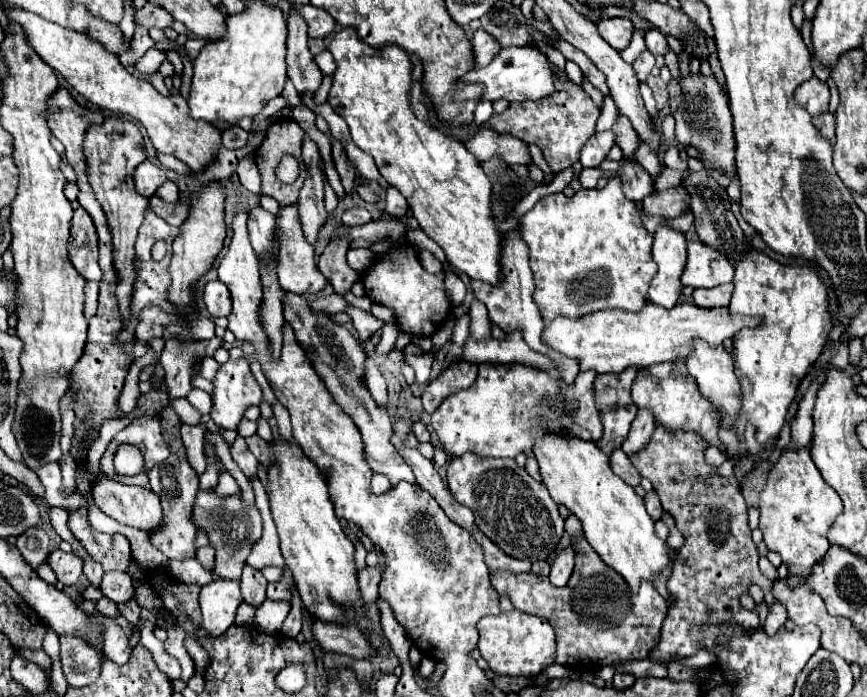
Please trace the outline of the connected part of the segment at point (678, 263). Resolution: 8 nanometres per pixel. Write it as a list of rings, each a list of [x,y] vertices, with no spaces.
[[[669,226],[655,230],[653,260],[659,266],[649,284],[649,302],[663,308],[673,308],[679,302],[683,284],[681,274],[687,264],[687,240],[685,234]]]

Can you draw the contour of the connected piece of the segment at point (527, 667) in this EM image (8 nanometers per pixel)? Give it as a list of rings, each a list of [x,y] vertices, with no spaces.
[[[519,610],[501,612],[499,616],[485,616],[477,622],[479,652],[495,674],[505,676],[537,676],[555,662],[555,632],[545,618],[527,616]]]

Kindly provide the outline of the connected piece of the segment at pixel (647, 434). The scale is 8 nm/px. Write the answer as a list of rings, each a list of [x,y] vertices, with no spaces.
[[[639,408],[637,416],[635,416],[635,420],[631,424],[629,436],[621,446],[623,452],[629,454],[629,452],[637,452],[639,448],[643,448],[643,444],[647,444],[647,440],[651,440],[653,430],[655,430],[655,418],[653,418],[651,410]]]

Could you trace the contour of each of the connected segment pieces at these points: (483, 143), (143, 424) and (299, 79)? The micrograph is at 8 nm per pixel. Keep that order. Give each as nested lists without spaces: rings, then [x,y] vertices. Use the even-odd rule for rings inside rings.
[[[479,128],[477,134],[465,146],[479,162],[485,162],[489,158],[501,158],[507,166],[531,164],[527,144],[523,144],[511,134],[499,134],[489,128]]]
[[[141,416],[141,418],[135,418],[131,420],[131,424],[121,430],[107,446],[107,452],[103,454],[101,458],[101,470],[111,478],[111,480],[117,480],[117,482],[125,482],[125,484],[137,484],[137,486],[143,486],[147,488],[149,486],[149,478],[147,478],[147,472],[159,464],[159,462],[165,462],[169,456],[169,448],[163,440],[163,434],[161,434],[161,424],[159,424],[159,418],[157,416]],[[121,444],[131,444],[131,446],[137,446],[143,454],[143,462],[145,462],[145,468],[143,472],[135,474],[135,476],[119,476],[113,468],[113,456],[117,452],[117,448]]]
[[[291,6],[289,10],[289,36],[287,36],[287,76],[295,84],[299,92],[311,90],[315,92],[321,86],[323,74],[317,68],[313,54],[307,48],[307,22],[303,16]]]

